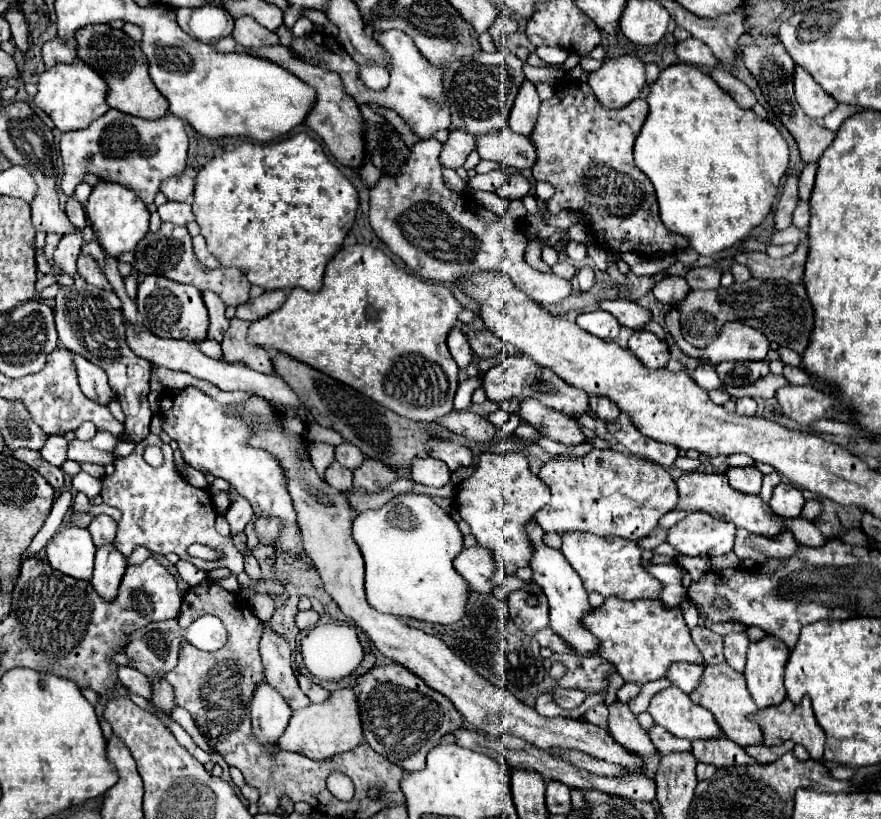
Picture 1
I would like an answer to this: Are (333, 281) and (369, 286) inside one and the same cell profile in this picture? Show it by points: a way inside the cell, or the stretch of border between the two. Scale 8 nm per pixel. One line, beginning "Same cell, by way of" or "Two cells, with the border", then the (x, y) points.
Same cell, by way of (368, 275)

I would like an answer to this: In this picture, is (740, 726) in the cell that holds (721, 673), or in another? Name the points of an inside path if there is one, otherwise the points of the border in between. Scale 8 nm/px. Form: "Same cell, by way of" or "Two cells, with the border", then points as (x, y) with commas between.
Same cell, by way of (721, 700)

